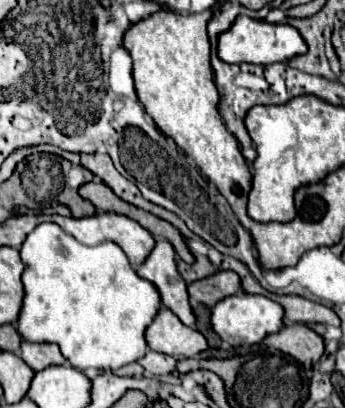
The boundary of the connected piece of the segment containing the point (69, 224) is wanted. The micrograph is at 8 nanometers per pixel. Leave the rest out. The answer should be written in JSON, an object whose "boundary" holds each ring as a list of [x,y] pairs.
{"boundary":[[[97,212],[95,216],[89,216],[89,218],[83,218],[83,220],[67,218],[67,216],[53,216],[53,222],[59,224],[67,234],[77,238],[81,244],[93,246],[93,244],[101,244],[105,240],[115,242],[129,256],[129,262],[131,262],[131,266],[135,270],[145,262],[145,258],[151,254],[151,250],[155,246],[155,240],[153,240],[151,232],[147,232],[141,224],[135,224],[135,220],[131,220],[127,216],[115,216],[115,214],[101,214],[101,212]]]}

